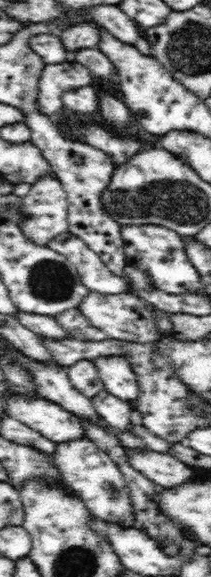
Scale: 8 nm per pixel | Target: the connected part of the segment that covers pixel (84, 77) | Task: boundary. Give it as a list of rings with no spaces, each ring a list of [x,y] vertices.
[[[76,60],[63,64],[47,64],[38,83],[38,105],[45,116],[56,116],[64,108],[62,94],[66,90],[90,86],[93,74]]]

